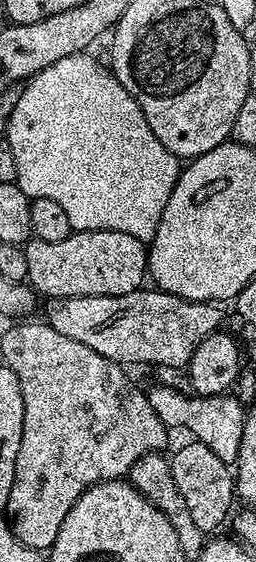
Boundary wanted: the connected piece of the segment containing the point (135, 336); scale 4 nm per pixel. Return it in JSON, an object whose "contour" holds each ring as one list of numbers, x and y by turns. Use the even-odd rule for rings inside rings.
{"contour":[[156,287,127,291,127,295,50,297,44,305,44,320,59,331,59,335,91,347,91,351,122,367,149,364,186,368,191,355,195,355,195,347,199,347,207,335,222,328,221,313,217,310,220,308,216,304,188,301]]}

